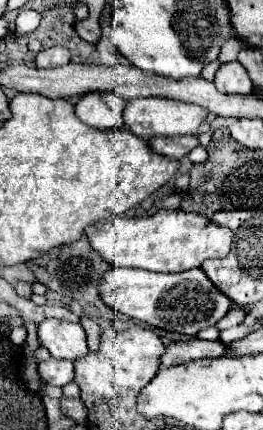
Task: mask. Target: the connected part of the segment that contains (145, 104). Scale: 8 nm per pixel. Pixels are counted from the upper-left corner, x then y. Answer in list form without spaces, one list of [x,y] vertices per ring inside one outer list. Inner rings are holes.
[[[136,98],[128,100],[124,106],[124,122],[132,134],[148,140],[154,136],[186,136],[192,134],[204,120],[208,112],[196,104],[184,104],[170,98]]]

